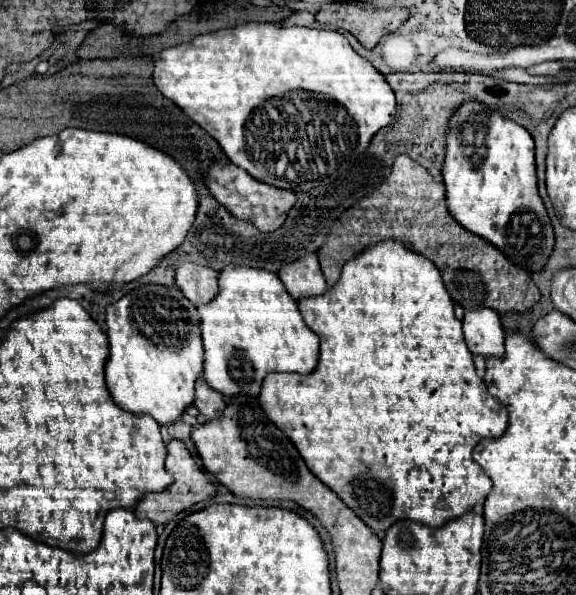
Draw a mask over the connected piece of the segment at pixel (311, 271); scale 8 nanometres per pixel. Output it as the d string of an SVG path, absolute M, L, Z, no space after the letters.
M306 255L306 259L282 267L280 281L284 283L290 297L294 297L294 301L306 297L318 297L328 291L316 255Z

